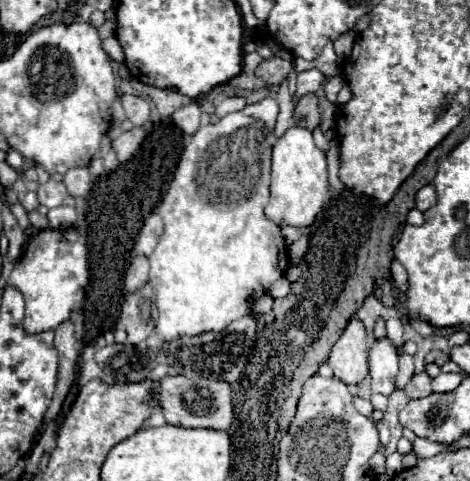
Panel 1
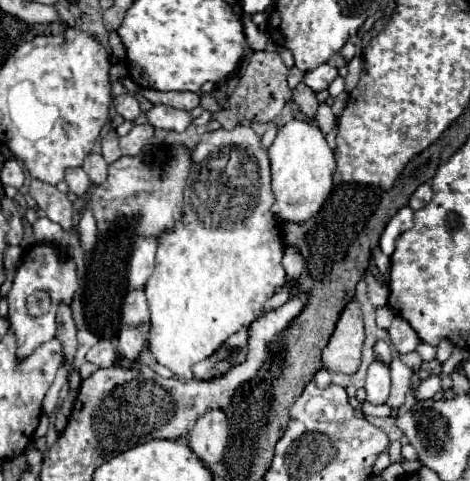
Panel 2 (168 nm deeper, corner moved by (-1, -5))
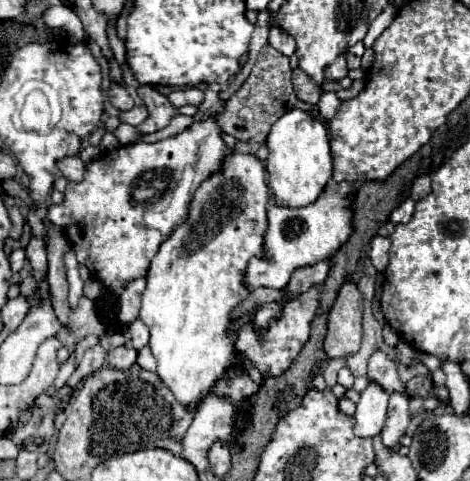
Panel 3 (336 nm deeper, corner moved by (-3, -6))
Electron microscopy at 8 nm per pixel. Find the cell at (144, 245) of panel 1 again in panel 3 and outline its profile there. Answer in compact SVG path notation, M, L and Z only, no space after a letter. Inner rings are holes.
M137 278L123 288L123 292L119 296L119 304L117 304L117 320L121 324L133 322L139 316L143 290L145 290L145 278Z

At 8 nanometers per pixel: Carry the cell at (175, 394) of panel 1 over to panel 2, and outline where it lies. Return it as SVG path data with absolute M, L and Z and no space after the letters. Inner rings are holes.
M209 409L185 435L187 445L199 455L207 465L221 461L227 439L229 439L229 421L223 409Z

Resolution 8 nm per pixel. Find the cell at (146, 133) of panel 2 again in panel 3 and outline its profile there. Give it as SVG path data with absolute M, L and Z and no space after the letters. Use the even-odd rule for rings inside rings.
M141 86L137 92L141 94L141 98L143 98L143 102L145 102L147 110L149 110L149 116L139 126L139 132L151 134L155 130L161 130L177 114L177 108L171 106L171 102L167 100L167 96L163 96L161 92L157 92L153 86Z

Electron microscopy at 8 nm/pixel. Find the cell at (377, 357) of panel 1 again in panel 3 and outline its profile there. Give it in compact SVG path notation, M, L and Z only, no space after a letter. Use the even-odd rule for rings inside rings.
M375 382L367 386L367 390L361 394L357 402L357 410L353 414L355 418L355 436L359 438L373 438L381 434L381 428L387 418L387 400L389 396L383 392L383 388Z

